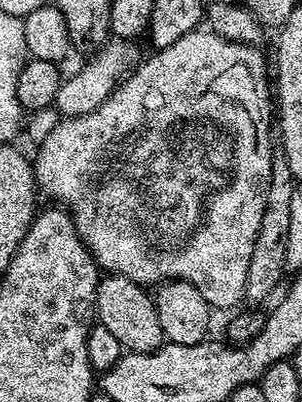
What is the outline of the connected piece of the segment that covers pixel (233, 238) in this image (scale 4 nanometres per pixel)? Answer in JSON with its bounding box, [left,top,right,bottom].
[33,29,276,308]

